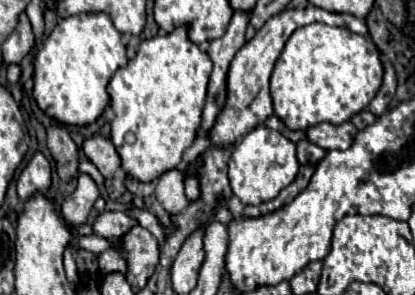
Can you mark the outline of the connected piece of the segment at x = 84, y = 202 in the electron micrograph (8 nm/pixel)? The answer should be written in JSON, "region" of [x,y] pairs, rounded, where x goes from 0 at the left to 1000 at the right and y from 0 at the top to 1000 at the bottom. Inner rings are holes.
{"region":[[[190,586],[186,641],[171,668],[161,668],[147,695],[147,722],[166,763],[200,763],[210,749],[214,715],[224,708],[224,688],[239,668],[239,641],[229,614],[210,586]]]}

